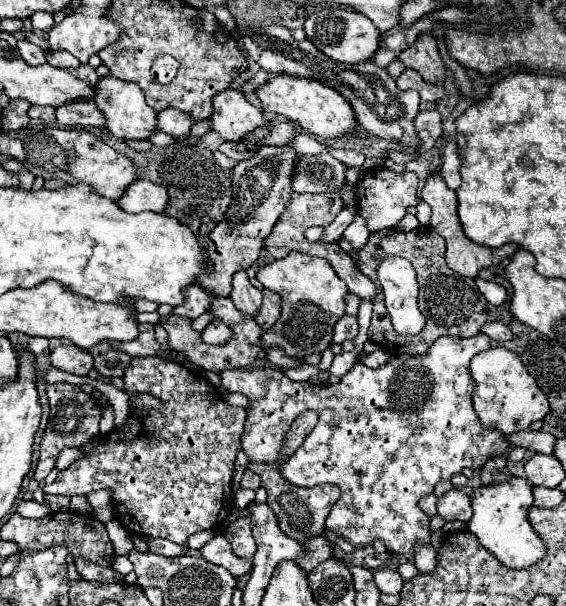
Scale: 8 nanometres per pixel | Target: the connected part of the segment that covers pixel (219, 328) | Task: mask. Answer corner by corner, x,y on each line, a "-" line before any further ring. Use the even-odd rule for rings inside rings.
212,321
202,331
202,341
208,345
224,345
232,337
232,329
222,321

